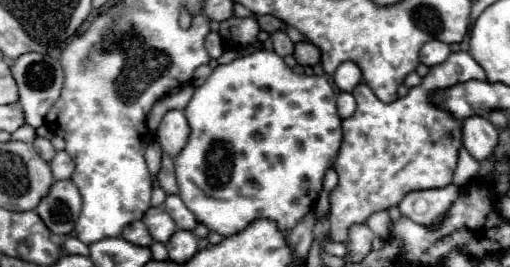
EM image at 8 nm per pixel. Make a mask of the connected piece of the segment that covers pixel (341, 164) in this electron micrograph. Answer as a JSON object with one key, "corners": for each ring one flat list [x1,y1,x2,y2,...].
{"corners":[[452,52,446,62,432,66,422,82,396,102,384,104,380,102,368,84,358,84,352,94,356,98,356,112,342,120,342,146,336,154,334,170,338,174,338,186,330,192,330,236,332,242,346,242,348,230,354,224,366,224,368,216,380,210,388,210,398,206,398,202,410,190,430,190,430,188,444,188,452,184,452,176,458,162,458,148,462,146,462,122,452,118,448,112,442,112,430,104,430,92,438,88,448,88,458,82,468,80,486,80,486,72,482,66,468,54,468,52]]}

